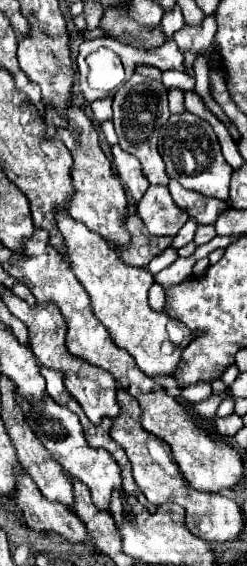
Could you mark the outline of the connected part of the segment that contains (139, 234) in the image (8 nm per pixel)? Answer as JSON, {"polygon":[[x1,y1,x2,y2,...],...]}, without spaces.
{"polygon":[[134,214,126,218,126,228,132,234,132,242,126,248,120,250,120,258,130,266,148,266,154,256,158,256,162,250,166,250,172,244,172,236,154,236,146,230,144,222]]}

